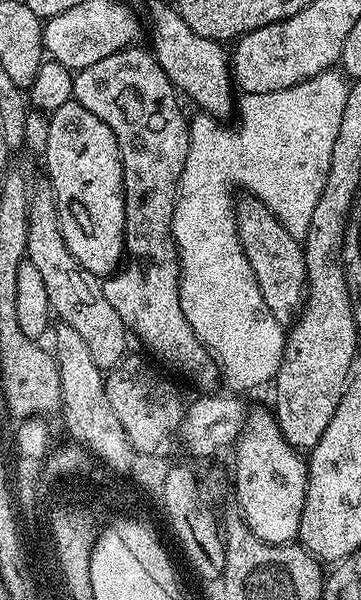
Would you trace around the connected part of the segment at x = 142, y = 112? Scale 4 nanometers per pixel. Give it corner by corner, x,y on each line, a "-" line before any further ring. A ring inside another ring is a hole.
139,45
127,47
75,75
74,102
85,105
85,109
101,117
101,121
113,129
123,162
125,266
114,275
104,278
103,288
105,297
109,297
109,305
117,309
117,317
123,319
123,324
134,338
136,335
161,362
168,363
173,370
184,371
197,386
215,389
221,383
219,364
197,333
193,333
193,325
189,325
187,314
181,313
179,300
179,250
175,248
173,237
173,209
175,196
179,194
181,169
185,169
185,157
189,153
189,119
183,116
179,108
180,96
154,54
141,48

